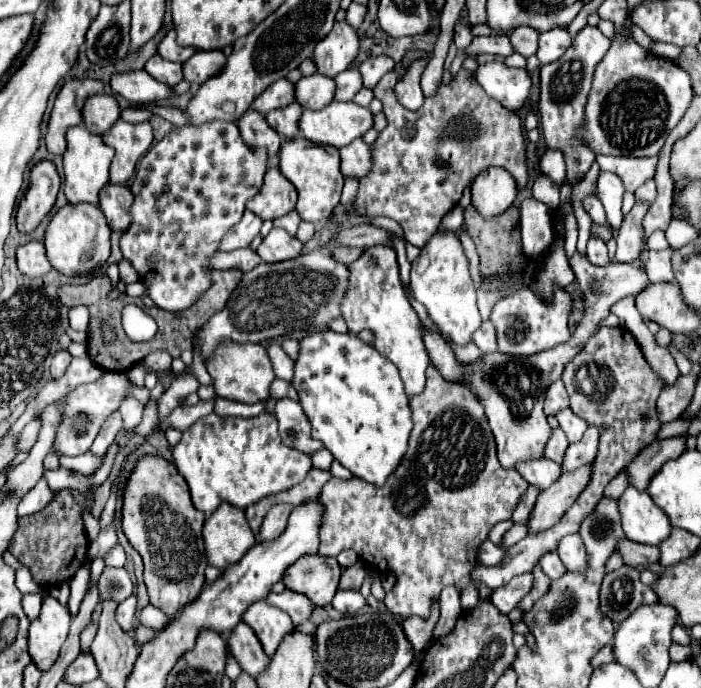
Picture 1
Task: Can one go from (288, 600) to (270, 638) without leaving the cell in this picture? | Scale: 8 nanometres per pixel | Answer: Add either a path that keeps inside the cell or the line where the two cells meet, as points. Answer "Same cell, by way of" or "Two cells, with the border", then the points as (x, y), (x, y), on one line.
Two cells, with the border (265, 600), (268, 604), (274, 605), (275, 607), (279, 607), (279, 609), (285, 611), (285, 613), (292, 619), (292, 622), (298, 628)

